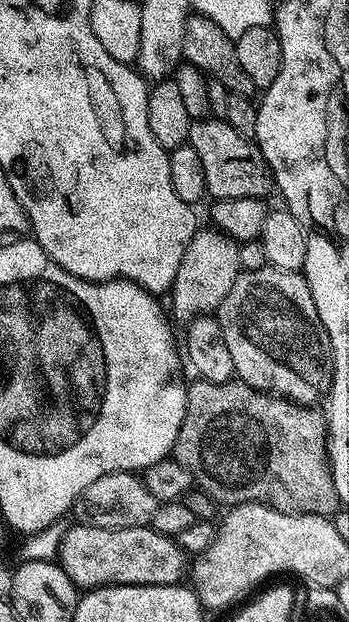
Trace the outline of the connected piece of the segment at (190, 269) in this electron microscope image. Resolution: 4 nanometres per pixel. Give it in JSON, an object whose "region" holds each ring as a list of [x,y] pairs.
{"region":[[[218,229],[198,230],[179,261],[179,273],[171,288],[173,311],[182,321],[188,321],[204,313],[216,312],[218,305],[227,297],[227,289],[242,272],[239,261],[239,244]]]}

